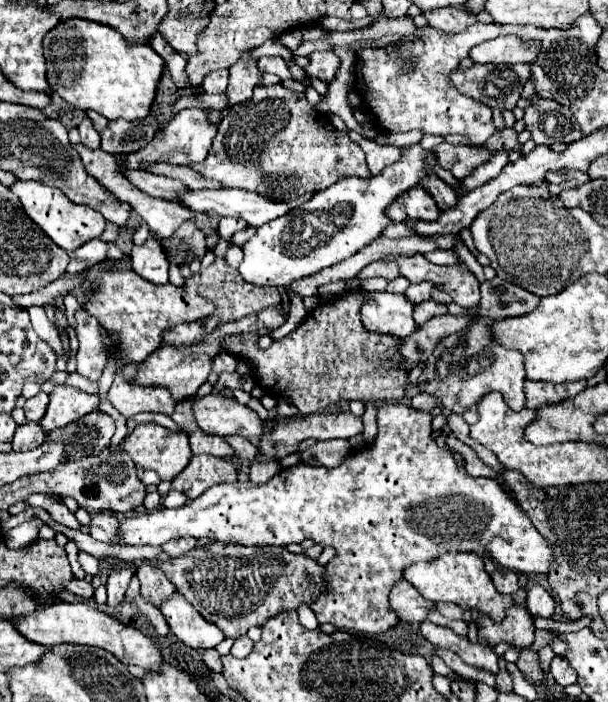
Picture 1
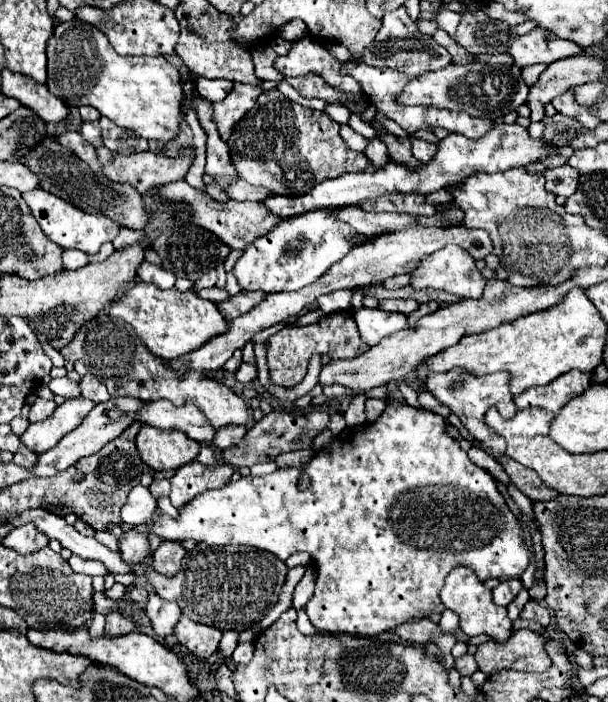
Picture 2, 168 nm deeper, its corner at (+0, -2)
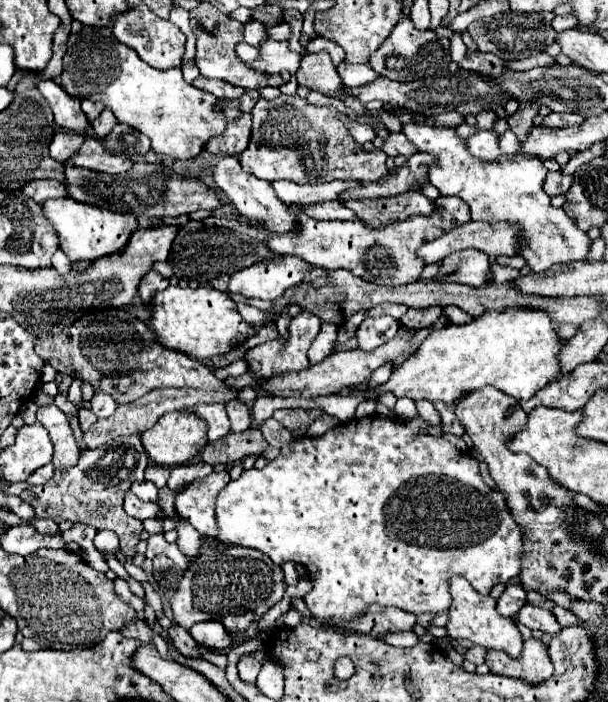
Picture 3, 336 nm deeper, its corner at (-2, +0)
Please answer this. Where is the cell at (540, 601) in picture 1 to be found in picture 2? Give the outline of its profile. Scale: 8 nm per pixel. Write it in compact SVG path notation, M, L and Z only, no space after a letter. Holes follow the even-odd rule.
M527 601L527 605L523 607L523 611L521 611L521 615L519 615L521 619L531 619L531 621L537 621L539 625L543 625L543 627L547 627L549 625L549 621L551 621L551 617L549 617L549 611L547 611L547 607L543 607L541 603L537 603L537 601Z

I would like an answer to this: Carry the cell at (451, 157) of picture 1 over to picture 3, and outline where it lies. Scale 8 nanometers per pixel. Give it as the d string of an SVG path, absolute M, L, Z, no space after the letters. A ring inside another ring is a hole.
M391 133L389 139L383 143L383 151L389 157L397 157L397 155L411 157L411 155L417 153L417 147L403 133Z

